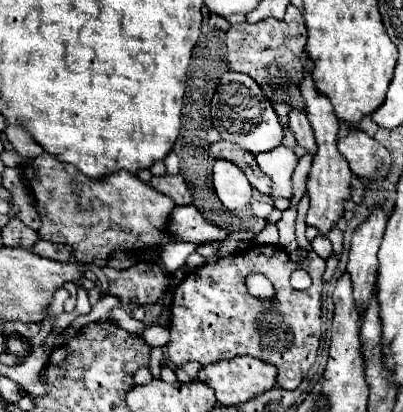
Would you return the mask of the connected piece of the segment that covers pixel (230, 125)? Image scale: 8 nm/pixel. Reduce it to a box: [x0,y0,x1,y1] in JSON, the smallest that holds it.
[210,70,284,154]

